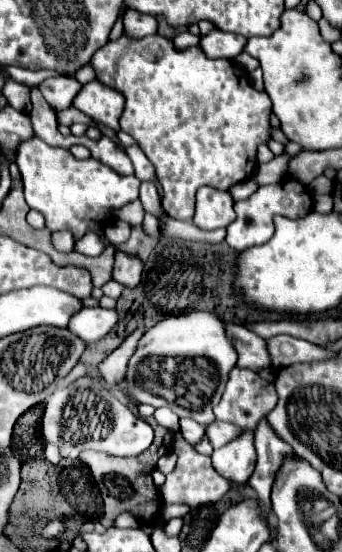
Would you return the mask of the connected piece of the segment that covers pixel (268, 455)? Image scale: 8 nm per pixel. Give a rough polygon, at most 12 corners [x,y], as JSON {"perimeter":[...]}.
{"perimeter":[[267,418],[255,432],[257,468],[249,478],[263,504],[285,454],[295,454]]}

